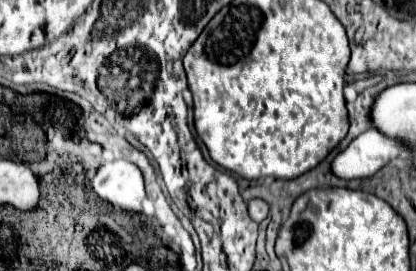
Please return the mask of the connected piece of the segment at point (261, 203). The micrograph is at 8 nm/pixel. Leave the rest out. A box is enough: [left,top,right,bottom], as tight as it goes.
[248,199,268,223]

